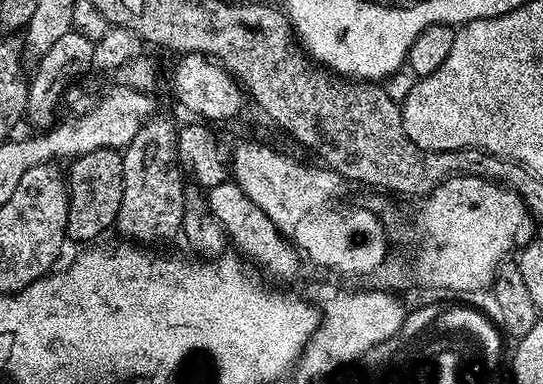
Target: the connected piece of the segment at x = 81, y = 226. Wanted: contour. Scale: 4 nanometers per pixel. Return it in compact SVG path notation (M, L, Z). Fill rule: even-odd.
M102 148L98 152L83 154L67 167L68 179L68 238L76 242L88 242L99 234L104 234L115 227L116 217L124 195L124 155L119 150Z

